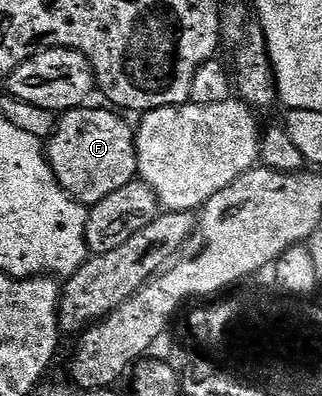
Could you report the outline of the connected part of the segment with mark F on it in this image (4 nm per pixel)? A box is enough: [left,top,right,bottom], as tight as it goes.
[46,108,137,207]

